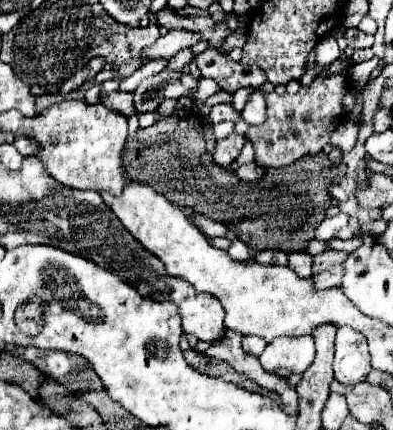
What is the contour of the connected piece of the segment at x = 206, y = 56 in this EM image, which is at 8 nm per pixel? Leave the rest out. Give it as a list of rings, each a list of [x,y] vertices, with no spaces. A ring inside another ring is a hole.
[[[214,48],[204,50],[196,56],[196,64],[204,78],[212,78],[222,90],[234,94],[242,86],[260,88],[266,82],[266,74],[258,66],[242,66],[234,62],[228,54],[222,54]]]

